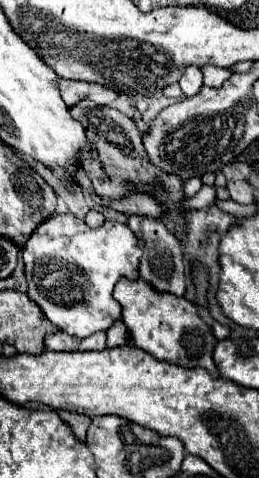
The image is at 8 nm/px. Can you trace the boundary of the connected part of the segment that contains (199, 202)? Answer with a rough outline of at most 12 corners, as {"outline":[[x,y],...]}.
{"outline":[[203,185],[182,205],[185,210],[207,209],[214,203],[215,188]]}

